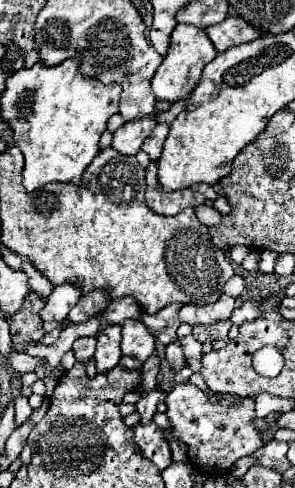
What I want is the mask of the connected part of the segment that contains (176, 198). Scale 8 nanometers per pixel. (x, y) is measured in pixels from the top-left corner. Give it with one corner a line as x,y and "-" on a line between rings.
151,161
145,169
145,179
147,179
147,189
145,189
145,201
147,207
153,213
159,215
177,215
187,207
199,207
205,197
201,193
193,193
191,189
187,191
163,191
159,187
159,179
157,179
157,161

